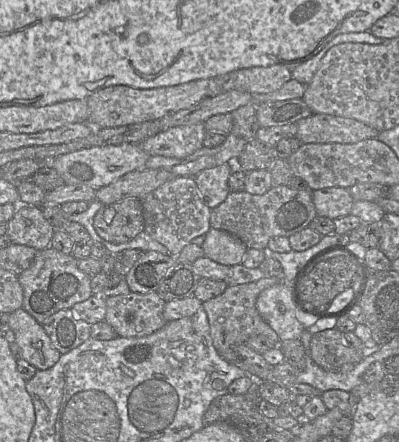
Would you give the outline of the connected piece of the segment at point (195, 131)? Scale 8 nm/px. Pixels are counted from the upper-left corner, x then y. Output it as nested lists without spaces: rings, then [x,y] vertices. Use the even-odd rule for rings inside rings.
[[[204,123],[175,126],[140,143],[151,156],[186,158],[201,147],[206,134]]]

